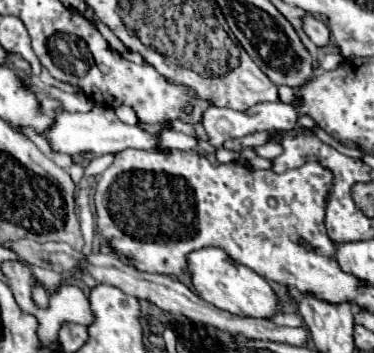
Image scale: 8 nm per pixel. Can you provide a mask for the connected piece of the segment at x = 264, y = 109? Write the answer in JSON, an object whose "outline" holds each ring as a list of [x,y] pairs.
{"outline":[[[280,100],[275,102],[264,102],[253,105],[251,109],[247,111],[233,111],[233,109],[221,109],[221,107],[215,107],[211,105],[205,113],[203,113],[203,125],[205,125],[205,131],[211,139],[211,145],[213,147],[221,147],[227,139],[235,139],[235,137],[245,137],[245,135],[251,135],[255,131],[271,131],[271,129],[281,129],[281,131],[289,131],[297,125],[297,109],[293,105],[287,105]]]}

